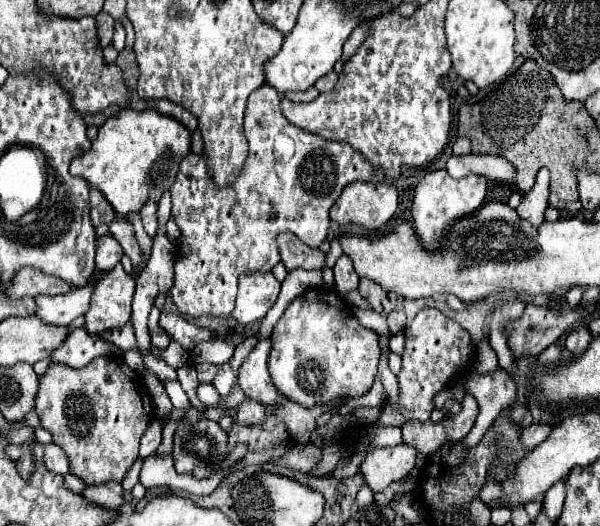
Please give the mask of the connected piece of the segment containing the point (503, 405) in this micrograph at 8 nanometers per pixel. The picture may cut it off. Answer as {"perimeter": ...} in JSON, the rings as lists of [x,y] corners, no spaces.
{"perimeter":[[[497,369],[491,375],[473,373],[473,377],[465,383],[465,389],[479,403],[477,421],[467,437],[479,443],[497,415],[513,405],[513,379],[507,375],[505,369]]]}

